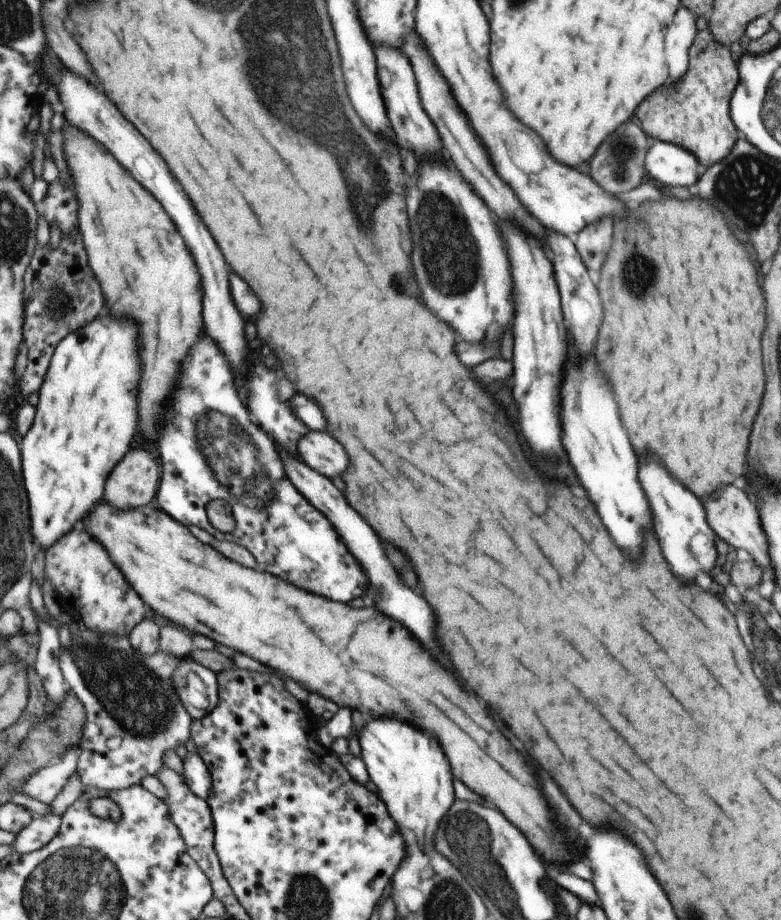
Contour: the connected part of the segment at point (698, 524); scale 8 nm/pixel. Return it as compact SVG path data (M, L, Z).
M646 454L640 458L638 480L644 494L648 496L654 514L654 530L672 572L676 572L680 580L690 582L700 570L712 570L718 555L714 544L716 535L707 523L702 502L690 490L686 490L654 456Z

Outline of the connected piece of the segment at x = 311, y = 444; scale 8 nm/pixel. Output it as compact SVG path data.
M308 431L297 440L297 454L311 469L330 480L340 476L348 466L344 448L326 432Z

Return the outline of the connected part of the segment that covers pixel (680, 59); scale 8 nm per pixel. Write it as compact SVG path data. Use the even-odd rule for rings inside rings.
M680 8L666 32L666 60L670 68L670 87L677 87L689 67L689 50L699 33L696 16L686 8Z

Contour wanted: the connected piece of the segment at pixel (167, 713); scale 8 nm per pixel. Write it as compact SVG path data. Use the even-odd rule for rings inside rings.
M81 628L78 638L72 637L72 648L68 652L61 649L58 670L63 672L72 694L83 703L84 708L88 708L88 728L83 728L82 732L84 744L78 746L77 773L83 790L94 787L119 791L140 785L147 776L157 776L157 772L166 764L168 751L174 751L176 746L191 738L194 719L183 707L171 680L181 660L160 650L150 656L140 654L127 637L101 635L86 628Z

